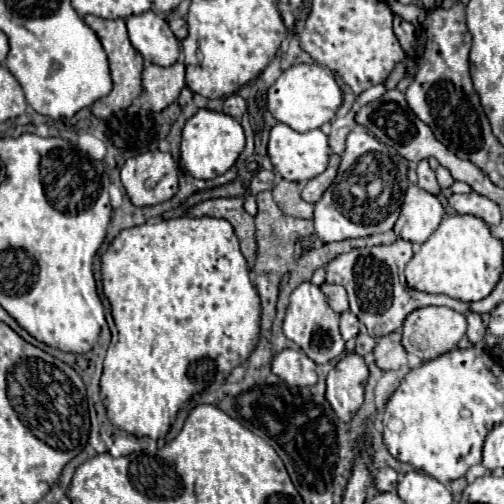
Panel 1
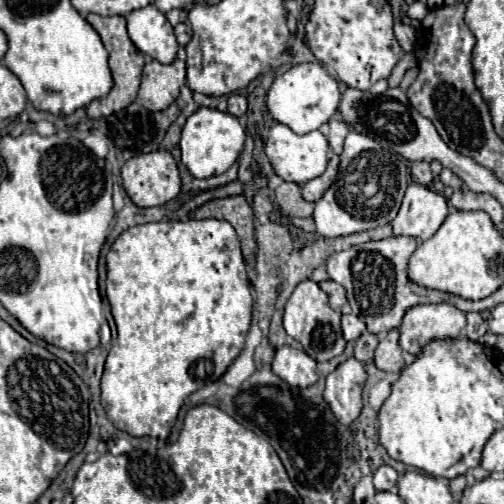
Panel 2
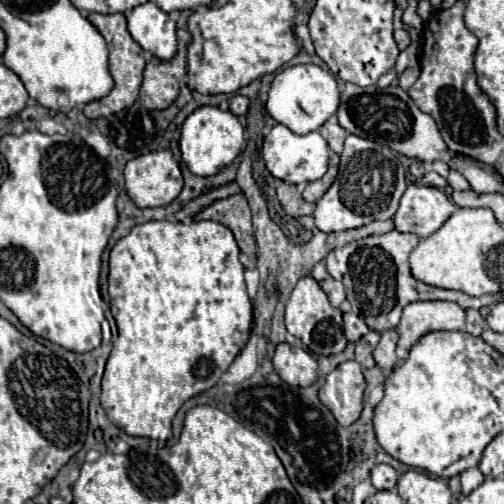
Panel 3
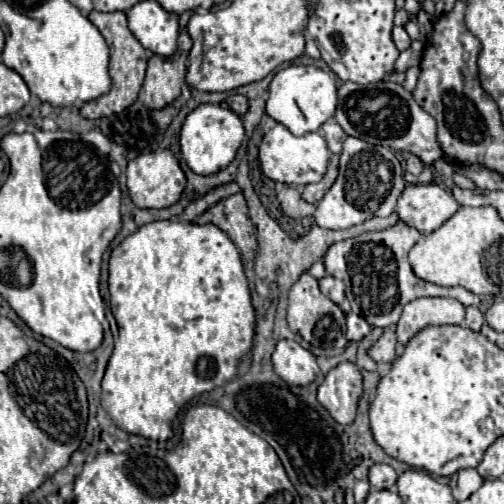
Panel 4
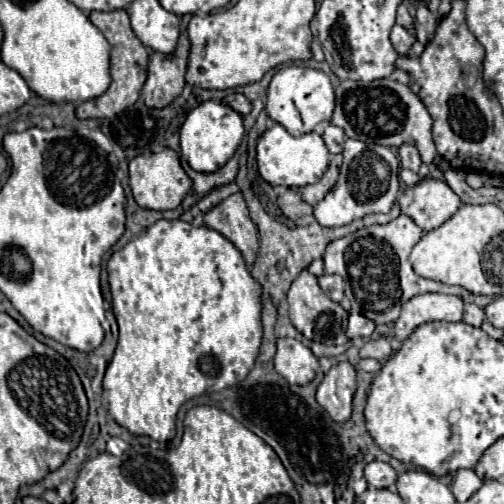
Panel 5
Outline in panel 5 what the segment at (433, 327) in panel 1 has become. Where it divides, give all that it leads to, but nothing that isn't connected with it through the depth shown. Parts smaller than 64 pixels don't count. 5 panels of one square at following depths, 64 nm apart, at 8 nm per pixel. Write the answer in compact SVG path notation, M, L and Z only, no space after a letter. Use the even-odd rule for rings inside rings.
M420 294L420 296L414 296L412 300L408 300L402 306L400 318L396 320L394 338L404 342L420 324L426 324L426 322L460 322L462 320L462 310L464 310L464 302L458 296L448 296L448 294Z

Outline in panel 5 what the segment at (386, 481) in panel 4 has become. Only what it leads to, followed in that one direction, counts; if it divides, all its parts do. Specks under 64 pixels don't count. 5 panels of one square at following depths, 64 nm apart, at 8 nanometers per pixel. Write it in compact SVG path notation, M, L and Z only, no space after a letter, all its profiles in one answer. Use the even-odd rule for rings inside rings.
M370 462L364 470L364 476L368 484L374 488L390 488L398 478L396 470L386 462Z

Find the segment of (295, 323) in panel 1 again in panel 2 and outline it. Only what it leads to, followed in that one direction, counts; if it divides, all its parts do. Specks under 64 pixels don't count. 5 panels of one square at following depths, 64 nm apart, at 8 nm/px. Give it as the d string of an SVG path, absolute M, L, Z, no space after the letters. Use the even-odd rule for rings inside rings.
M312 280L300 282L292 292L292 296L288 298L286 312L284 312L284 330L290 338L298 340L304 346L306 354L312 356L316 362L324 362L334 356L340 356L346 346L342 328L340 328L340 312L330 308L328 296Z

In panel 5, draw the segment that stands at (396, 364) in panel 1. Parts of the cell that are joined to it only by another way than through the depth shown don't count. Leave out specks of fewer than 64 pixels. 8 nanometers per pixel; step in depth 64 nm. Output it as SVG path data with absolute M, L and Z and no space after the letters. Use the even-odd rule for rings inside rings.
M380 336L376 340L368 340L360 348L362 358L374 358L378 362L386 362L392 356L392 346L390 346L390 336Z

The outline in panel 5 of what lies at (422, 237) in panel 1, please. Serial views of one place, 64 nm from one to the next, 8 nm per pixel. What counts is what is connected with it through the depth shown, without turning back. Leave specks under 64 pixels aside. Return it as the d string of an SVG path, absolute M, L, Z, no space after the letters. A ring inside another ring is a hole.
M426 178L408 186L398 200L402 214L412 218L424 232L444 224L460 206L460 198L444 180Z

